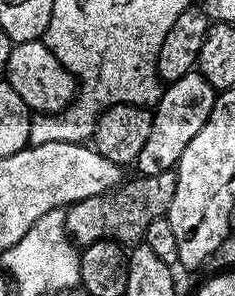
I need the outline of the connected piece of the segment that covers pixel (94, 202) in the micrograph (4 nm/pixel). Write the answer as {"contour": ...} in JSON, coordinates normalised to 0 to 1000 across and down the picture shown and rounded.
{"contour":[[[753,578],[626,595],[587,588],[574,598],[574,608],[523,605],[515,622],[464,635],[443,655],[391,655],[391,669],[357,669],[277,706],[281,787],[319,828],[362,831],[430,811],[485,811],[523,831],[566,831],[600,814],[630,760],[706,726],[732,655],[749,655]]]}

